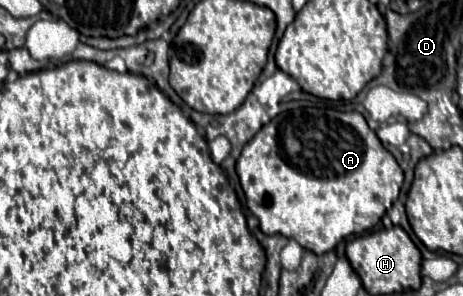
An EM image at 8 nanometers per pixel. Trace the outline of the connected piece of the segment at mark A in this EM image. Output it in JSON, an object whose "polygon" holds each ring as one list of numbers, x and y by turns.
{"polygon":[[292,110,292,112,284,112,284,114,278,114,276,118,272,118,268,124,264,124,264,128,260,128,260,132,244,146,242,150,242,156,238,158,236,162,236,172,238,172,238,178,240,178,240,186,244,190,244,196,246,196,246,206,248,210,258,218,260,222,260,230,264,234,282,234,286,238,292,238,296,240,302,248,322,256,330,250,334,250,334,246,348,238,348,236,354,236,354,234,362,234,364,230,370,230,372,226,376,226,380,222,380,218,384,216,386,208,398,198,400,194,400,186,404,182,404,174,402,174,402,168,398,166,396,158,382,146,380,140,376,140,376,132,368,128,364,116,360,112,338,112,338,110]]}

